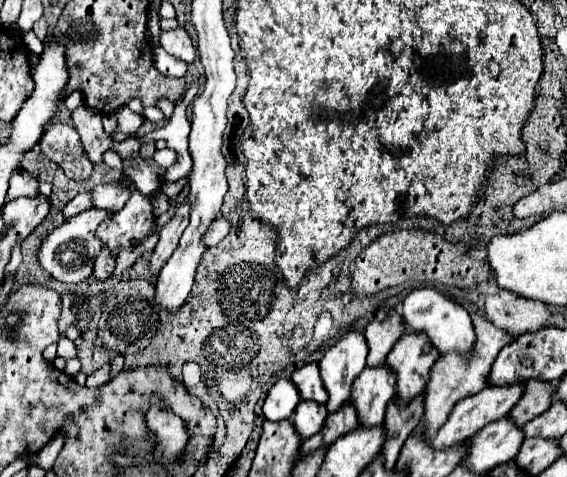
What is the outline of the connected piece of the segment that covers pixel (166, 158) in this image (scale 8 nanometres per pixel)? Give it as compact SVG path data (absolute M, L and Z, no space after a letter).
M167 147L156 150L153 159L163 168L167 169L172 166L177 159L177 153Z

